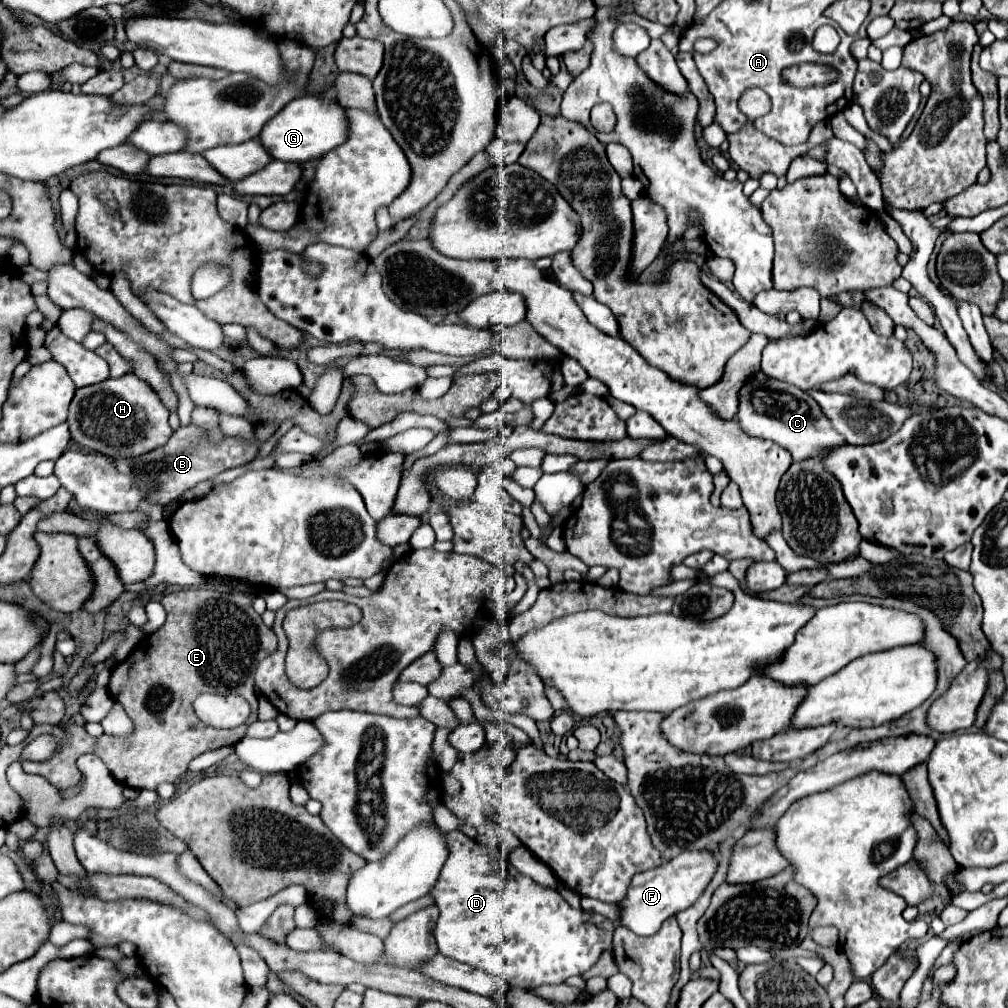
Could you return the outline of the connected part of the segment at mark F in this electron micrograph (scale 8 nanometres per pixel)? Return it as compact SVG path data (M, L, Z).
M684 851L656 869L638 873L636 877L632 877L624 901L618 903L618 925L642 937L654 935L668 917L674 917L678 911L694 905L694 901L702 895L704 887L712 879L714 871L716 861L708 851Z

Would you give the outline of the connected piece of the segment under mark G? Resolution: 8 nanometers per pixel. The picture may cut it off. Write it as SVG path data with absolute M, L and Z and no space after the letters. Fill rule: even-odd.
M302 95L292 99L268 125L264 125L264 133L260 133L258 141L270 153L272 159L280 159L286 163L306 163L310 159L320 159L324 153L332 151L346 141L346 117L344 107L338 103L330 103L318 95Z

